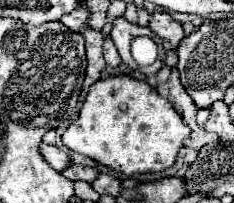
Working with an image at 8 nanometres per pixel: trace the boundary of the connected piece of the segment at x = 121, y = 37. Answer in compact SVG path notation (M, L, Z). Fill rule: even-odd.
M116 18L114 28L112 28L112 32L110 32L110 36L112 36L112 40L114 40L114 44L116 44L116 48L118 48L120 56L122 56L122 62L128 64L132 70L138 70L138 66L136 66L134 58L130 56L130 42L132 42L136 36L140 36L140 30L150 30L150 28L148 28L148 26L140 28L138 24L126 22L124 18Z

